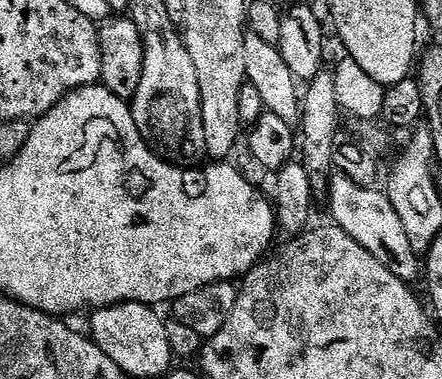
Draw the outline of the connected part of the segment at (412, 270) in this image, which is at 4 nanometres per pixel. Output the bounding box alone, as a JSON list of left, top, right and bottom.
[328,172,420,283]

